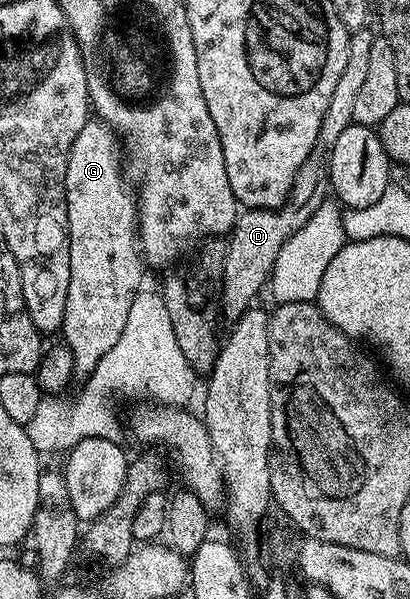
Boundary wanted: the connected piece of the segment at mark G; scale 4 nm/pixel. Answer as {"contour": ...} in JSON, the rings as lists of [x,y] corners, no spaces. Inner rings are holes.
{"contour":[[[90,118],[83,126],[83,130],[79,130],[65,167],[71,282],[67,286],[67,310],[63,310],[60,335],[64,344],[71,350],[73,375],[81,382],[88,380],[95,366],[103,358],[103,354],[107,354],[107,350],[111,350],[111,346],[119,342],[119,334],[123,334],[123,326],[127,326],[131,302],[135,302],[135,294],[143,288],[141,284],[143,257],[137,235],[138,203],[138,197],[127,183],[127,176],[123,171],[123,148],[117,133],[108,128],[103,121]]]}

